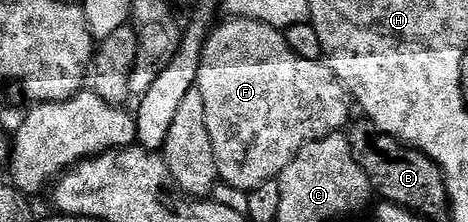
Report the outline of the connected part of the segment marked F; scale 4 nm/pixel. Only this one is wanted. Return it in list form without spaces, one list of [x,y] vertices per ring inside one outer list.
[[[249,17],[225,19],[225,22],[221,26],[219,25],[210,32],[209,39],[205,42],[205,49],[202,51],[201,66],[199,67],[195,88],[203,95],[203,107],[207,111],[207,131],[211,135],[211,143],[215,151],[218,178],[224,184],[235,187],[236,189],[252,191],[258,189],[263,183],[278,180],[281,172],[293,162],[293,158],[299,155],[299,151],[305,145],[309,145],[312,141],[321,141],[324,137],[329,137],[333,133],[342,132],[346,128],[344,125],[349,121],[351,98],[345,86],[333,74],[328,64],[322,63],[321,61],[303,59],[302,56],[297,55],[288,45],[288,39],[282,30],[271,27],[262,21],[253,21]]]

